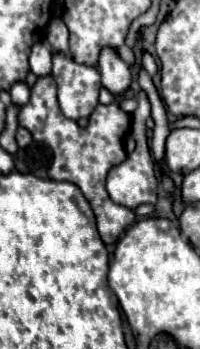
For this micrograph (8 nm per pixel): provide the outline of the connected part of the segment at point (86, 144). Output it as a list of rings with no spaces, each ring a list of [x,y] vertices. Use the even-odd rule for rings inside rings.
[[[46,76],[46,78],[36,80],[36,84],[30,92],[28,104],[22,106],[18,112],[18,124],[22,128],[26,128],[36,142],[46,144],[54,154],[52,166],[48,170],[48,178],[50,180],[66,180],[80,188],[80,192],[86,196],[86,200],[90,202],[90,206],[94,210],[100,238],[106,244],[114,244],[120,238],[120,234],[124,234],[124,230],[136,222],[136,214],[130,208],[114,204],[108,198],[108,192],[104,186],[108,170],[112,166],[124,162],[124,158],[126,158],[124,136],[130,132],[132,120],[130,120],[130,114],[122,112],[118,106],[118,102],[122,98],[124,96],[118,96],[110,106],[98,106],[90,114],[90,124],[86,128],[80,128],[74,120],[66,118],[60,112],[60,106],[56,100],[56,82],[52,76]]]

